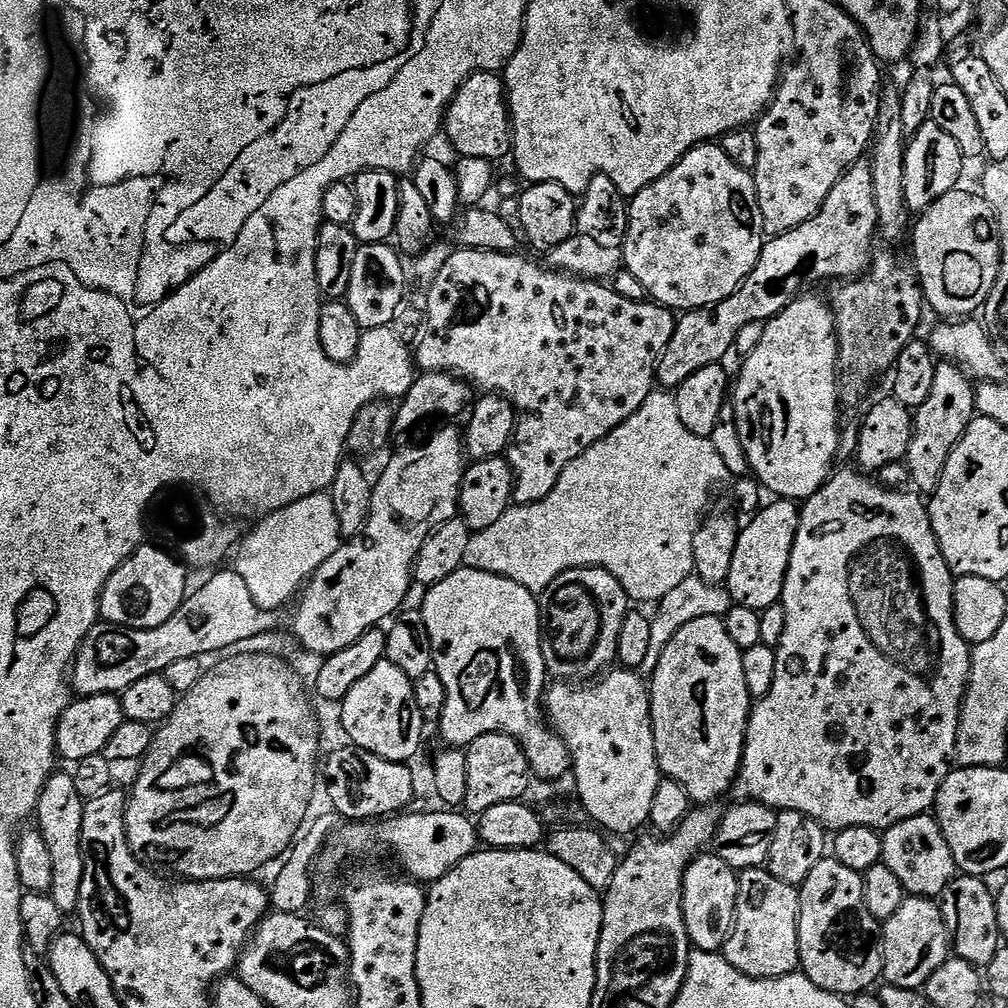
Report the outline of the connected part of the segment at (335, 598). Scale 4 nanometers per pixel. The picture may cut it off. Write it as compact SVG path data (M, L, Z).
M459 427L444 428L434 433L421 448L404 448L389 458L380 481L377 479L372 485L370 514L363 532L340 545L337 553L323 562L299 593L300 616L293 618L292 632L306 651L319 658L333 656L358 642L362 634L373 631L383 620L391 621L405 607L408 587L414 584L416 556L426 538L446 522L457 519L465 467L466 453Z

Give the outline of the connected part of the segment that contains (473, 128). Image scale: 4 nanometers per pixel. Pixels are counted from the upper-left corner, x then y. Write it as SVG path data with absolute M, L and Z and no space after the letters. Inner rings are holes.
M476 72L454 94L444 113L443 135L448 135L457 157L469 156L499 162L512 151L512 118L508 115L508 102L504 81L494 72Z

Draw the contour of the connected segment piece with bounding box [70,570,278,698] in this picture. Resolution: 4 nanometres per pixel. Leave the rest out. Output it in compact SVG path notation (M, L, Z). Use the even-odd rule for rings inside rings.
M236 571L215 572L197 592L195 589L185 599L170 619L162 622L162 626L123 628L107 622L94 625L76 652L70 669L70 684L75 695L83 698L123 694L138 678L159 676L174 666L174 662L185 658L207 658L211 652L227 653L235 649L232 648L235 644L244 644L275 626L277 613L259 608Z

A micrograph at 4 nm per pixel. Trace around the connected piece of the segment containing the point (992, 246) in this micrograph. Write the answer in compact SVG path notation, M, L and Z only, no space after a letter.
M953 190L947 192L942 198L938 198L923 212L919 213L917 222L910 232L910 241L912 240L912 252L916 255L916 264L914 263L914 272L918 277L918 283L922 289L922 295L929 309L940 315L940 318L968 318L973 314L979 313L983 309L985 302L988 300L988 295L991 294L992 288L996 284L996 279L1000 273L1000 235L996 233L996 220L992 217L992 210L984 202L983 195L975 194L971 196L968 192L960 192L961 190Z

